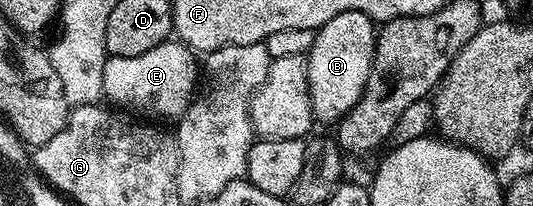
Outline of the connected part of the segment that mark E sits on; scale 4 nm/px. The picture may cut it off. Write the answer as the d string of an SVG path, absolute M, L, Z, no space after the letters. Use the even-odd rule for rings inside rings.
M176 39L163 41L158 47L150 47L150 51L145 51L142 55L109 57L102 73L104 97L113 106L131 111L141 118L175 122L183 117L197 92L198 61L196 65L196 60L198 60L197 54L187 45L181 45Z

